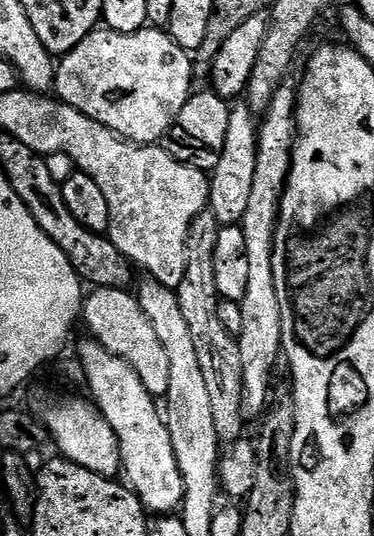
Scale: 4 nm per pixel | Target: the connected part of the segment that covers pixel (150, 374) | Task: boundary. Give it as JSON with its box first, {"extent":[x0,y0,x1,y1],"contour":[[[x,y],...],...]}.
{"extent":[82,288,170,396],"contour":[[[114,288],[93,289],[84,299],[82,322],[88,325],[92,333],[89,335],[95,341],[132,365],[153,396],[167,395],[170,388],[170,359],[166,357],[158,336],[154,336],[154,328],[150,328],[150,320],[146,320],[146,312],[142,312],[140,299],[135,293]]]}

